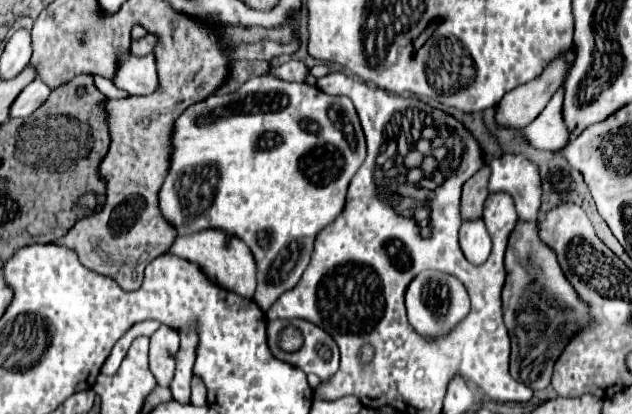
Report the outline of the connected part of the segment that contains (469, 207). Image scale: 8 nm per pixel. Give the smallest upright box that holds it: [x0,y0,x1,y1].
[460,165,490,219]

